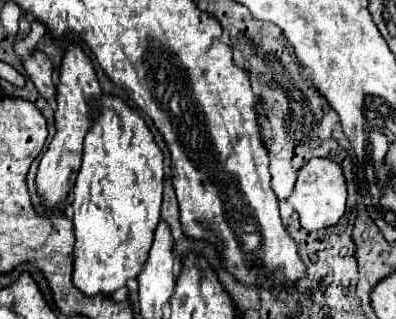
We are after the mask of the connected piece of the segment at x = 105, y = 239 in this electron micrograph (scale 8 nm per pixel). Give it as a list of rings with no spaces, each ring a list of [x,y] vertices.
[[[101,95],[99,101],[91,101],[89,107],[91,127],[85,137],[83,165],[75,183],[73,197],[73,223],[75,223],[75,271],[73,283],[85,295],[105,293],[111,295],[125,287],[129,279],[137,279],[147,253],[153,243],[153,233],[159,223],[161,195],[163,195],[163,155],[149,131],[145,119],[133,111],[123,99],[113,95]]]

